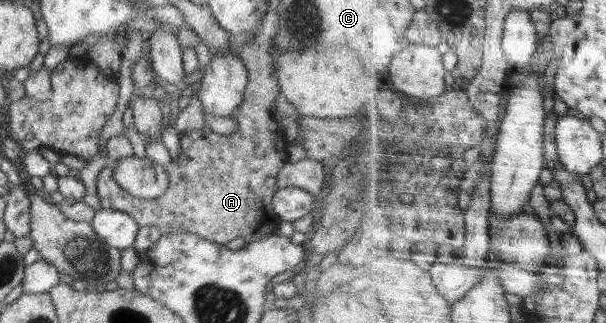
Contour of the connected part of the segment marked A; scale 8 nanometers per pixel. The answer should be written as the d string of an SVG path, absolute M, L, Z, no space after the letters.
M264 17L260 28L260 33L238 50L248 71L246 91L237 109L238 133L223 135L205 128L180 134L178 157L172 157L166 168L168 189L156 199L130 195L113 181L111 165L103 167L96 179L96 195L101 209L130 214L140 228L155 225L161 235L190 230L219 244L242 237L248 245L248 242L276 232L280 219L274 213L272 199L278 189L278 172L288 161L289 145L280 121L274 119L272 113L280 87L277 76L274 76L275 57L269 48L274 45L278 17Z

